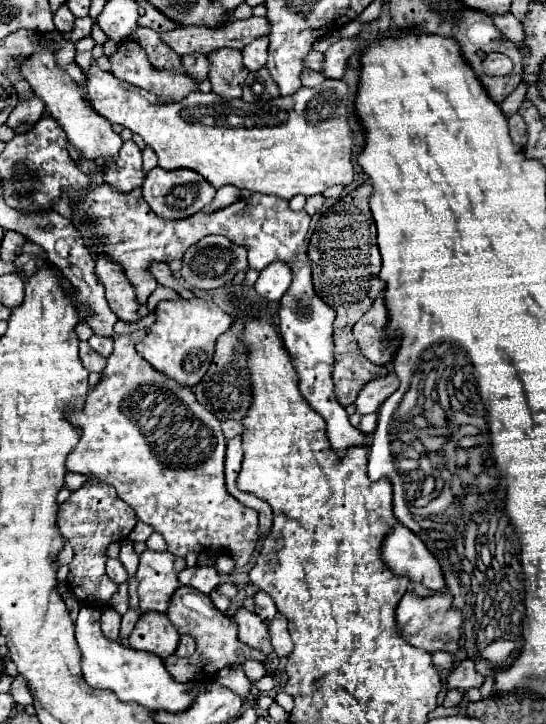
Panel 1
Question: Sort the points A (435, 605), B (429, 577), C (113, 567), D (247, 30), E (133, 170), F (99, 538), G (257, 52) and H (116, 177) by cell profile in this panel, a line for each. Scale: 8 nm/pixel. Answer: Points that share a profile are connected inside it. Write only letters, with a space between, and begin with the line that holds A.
A
B
C
D
E H
F
G

